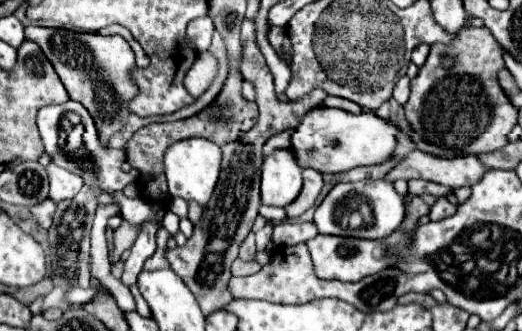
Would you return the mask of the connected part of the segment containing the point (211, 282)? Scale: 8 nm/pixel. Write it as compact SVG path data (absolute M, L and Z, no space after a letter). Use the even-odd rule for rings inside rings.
M244 19L242 27L242 75L246 81L252 81L256 87L256 103L260 107L260 117L256 127L252 131L244 133L240 141L228 143L222 147L222 171L216 185L216 191L212 199L208 201L208 207L204 209L202 223L198 221L194 225L194 235L188 239L184 247L176 247L172 251L166 251L166 259L170 261L170 267L174 273L178 273L188 289L194 293L194 297L200 303L200 309L204 315L212 315L214 311L220 311L224 305L232 301L232 295L228 291L228 279L230 279L230 265L238 257L238 247L246 239L246 235L252 231L254 219L258 217L260 201L260 165L262 165L262 145L268 137L284 131L294 129L302 117L322 107L322 101L326 99L326 93L316 89L308 97L300 101L280 101L274 95L272 87L272 75L264 56L256 45L256 23L252 19Z

